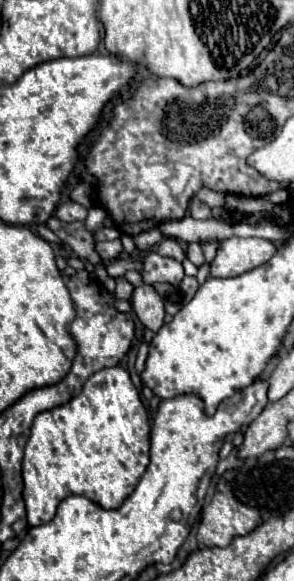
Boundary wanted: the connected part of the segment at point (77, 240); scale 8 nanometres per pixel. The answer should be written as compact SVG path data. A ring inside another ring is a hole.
M51 217L47 222L47 227L63 241L67 243L77 257L81 259L87 259L91 265L97 265L101 263L99 255L95 253L93 249L93 235L87 231L85 223L83 221L75 221L75 223L65 223L65 221L59 221L57 217Z

